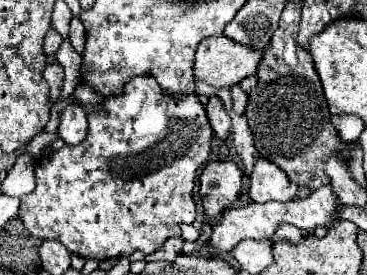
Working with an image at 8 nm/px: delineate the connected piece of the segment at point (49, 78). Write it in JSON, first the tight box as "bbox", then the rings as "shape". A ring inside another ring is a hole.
{"bbox":[42,61,64,105],"shape":[[[54,61],[54,63],[46,65],[46,69],[44,69],[42,75],[44,75],[44,79],[46,79],[48,87],[50,87],[50,103],[54,105],[58,101],[58,97],[60,97],[60,91],[62,91],[64,69],[62,69],[62,65],[58,61]]]}

